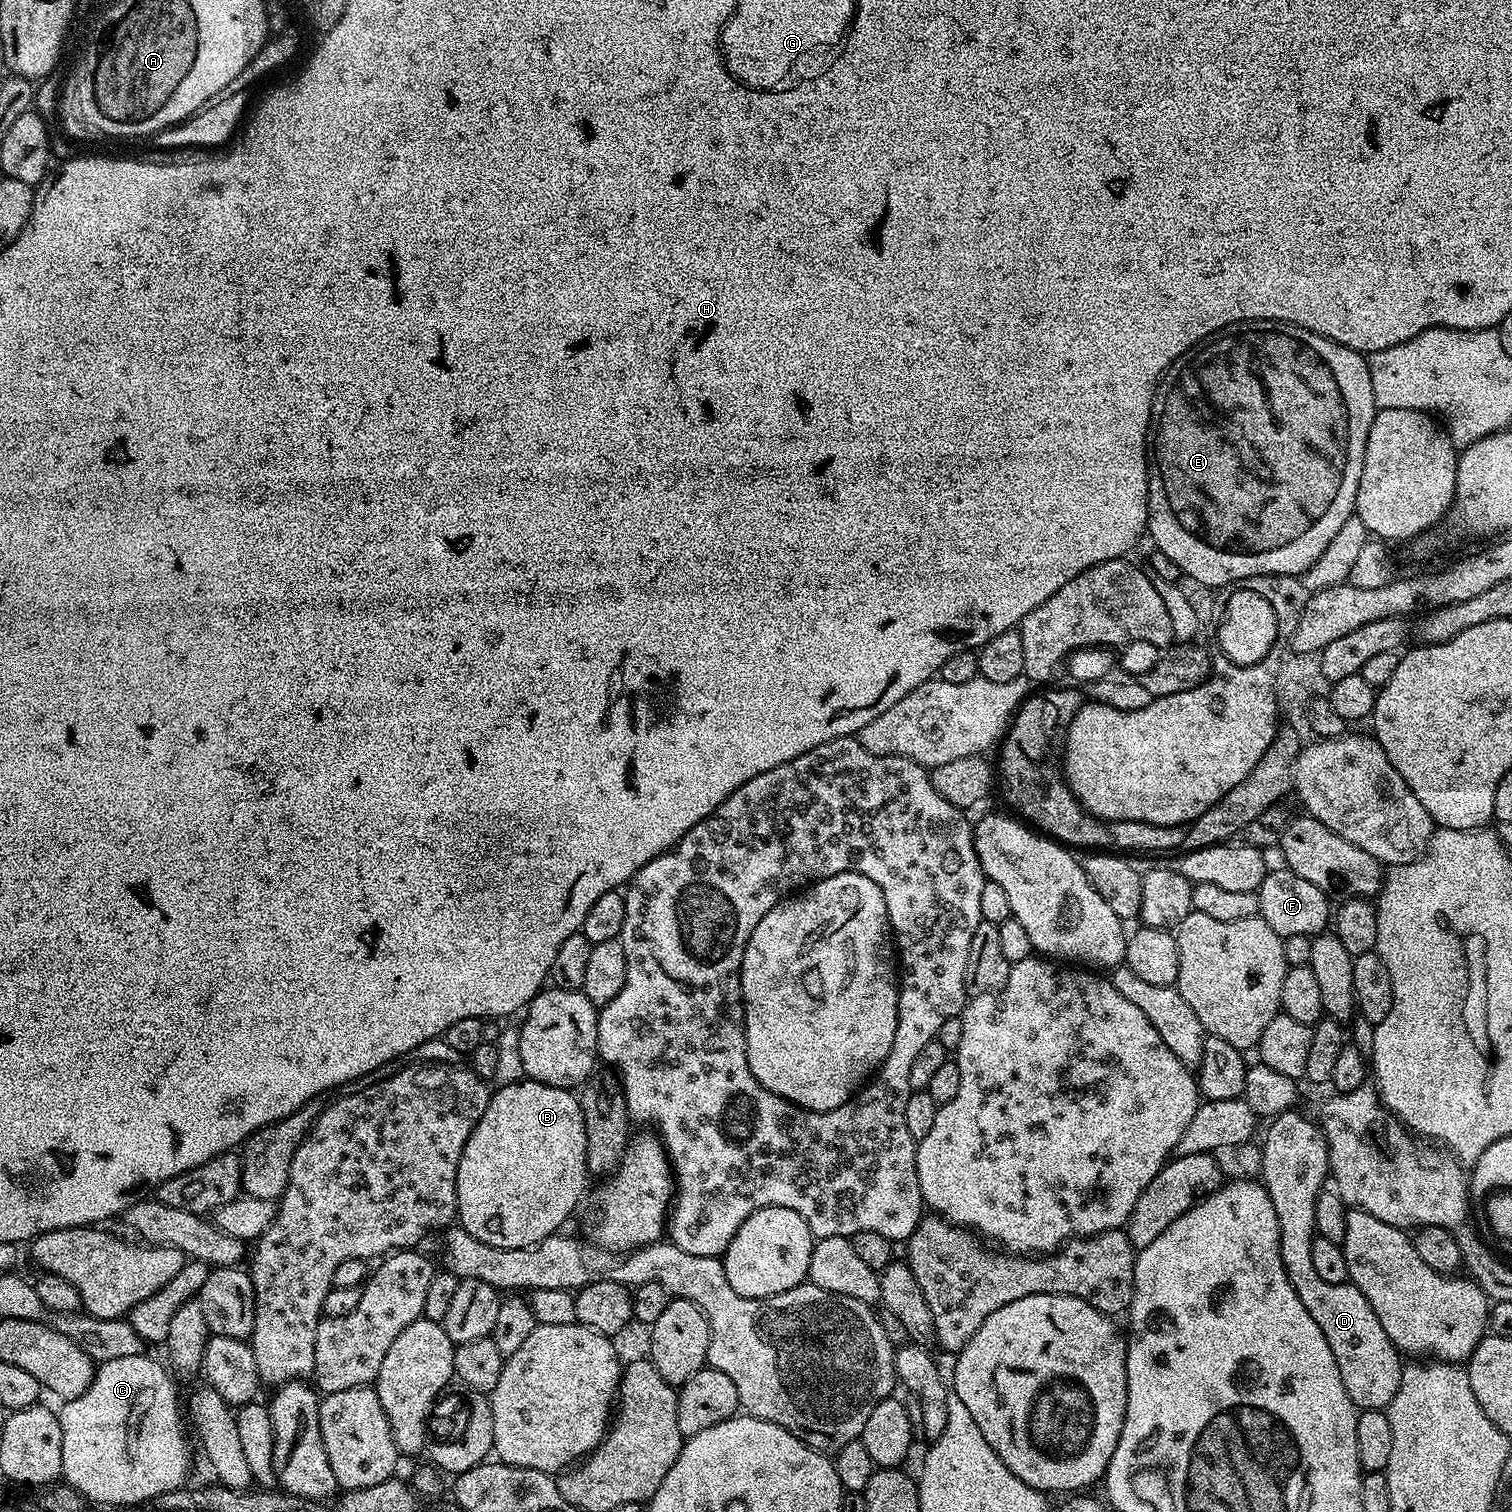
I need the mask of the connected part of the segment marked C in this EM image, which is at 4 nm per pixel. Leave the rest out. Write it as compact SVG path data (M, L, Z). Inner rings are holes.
M148 1354L103 1361L87 1390L78 1398L59 1405L62 1466L65 1473L76 1472L77 1485L84 1484L82 1495L85 1501L92 1503L93 1500L96 1504L140 1504L143 1500L155 1501L158 1494L185 1487L188 1440L184 1437L182 1404L176 1401L176 1388L172 1385L173 1377L169 1369L161 1364L151 1360Z

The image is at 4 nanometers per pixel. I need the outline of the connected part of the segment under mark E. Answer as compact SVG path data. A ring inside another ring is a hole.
M1244 320L1241 324L1229 324L1227 328L1222 328L1215 332L1212 336L1195 344L1188 352L1178 357L1172 363L1167 372L1164 373L1157 389L1156 399L1152 401L1152 420L1148 423L1148 443L1150 445L1150 459L1148 461L1148 526L1147 535L1152 535L1155 551L1166 554L1166 558L1170 558L1170 562L1174 562L1180 568L1181 573L1185 577L1189 576L1192 580L1197 580L1200 584L1209 584L1212 588L1220 588L1223 584L1235 585L1237 582L1243 582L1256 575L1294 575L1300 576L1310 566L1314 566L1314 562L1318 562L1318 558L1322 558L1322 550L1326 550L1326 546L1330 546L1334 534L1338 534L1338 530L1342 530L1342 525L1346 522L1346 518L1354 515L1356 510L1356 495L1358 494L1358 482L1362 478L1362 462L1364 461L1364 451L1366 450L1366 442L1370 434L1370 426L1374 422L1378 409L1374 402L1374 386L1370 386L1370 370L1368 369L1368 361L1365 353L1356 352L1352 348L1342 346L1338 342L1334 342L1325 336L1314 334L1305 328L1299 328L1297 324L1282 324L1278 320Z

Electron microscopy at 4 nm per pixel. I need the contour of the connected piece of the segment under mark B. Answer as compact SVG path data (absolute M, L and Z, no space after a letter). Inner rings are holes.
M515 1080L513 1084L500 1084L499 1087L489 1095L488 1105L478 1118L478 1126L470 1134L466 1146L462 1150L462 1158L458 1162L458 1178L456 1179L456 1214L459 1227L465 1228L478 1242L486 1242L490 1246L499 1248L517 1248L518 1246L534 1246L534 1242L542 1242L542 1238L554 1236L559 1233L561 1226L567 1220L573 1219L572 1211L584 1192L584 1183L590 1180L588 1170L588 1151L586 1150L586 1126L582 1118L580 1102L575 1091L567 1088L555 1088L546 1086L537 1080Z

